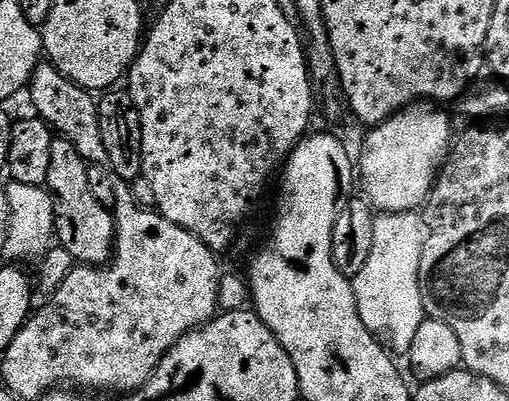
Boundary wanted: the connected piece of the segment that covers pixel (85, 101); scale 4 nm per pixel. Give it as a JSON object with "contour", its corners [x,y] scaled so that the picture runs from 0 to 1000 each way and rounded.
{"contour":[[[94,152],[77,155],[63,182],[57,227],[59,257],[67,264],[65,284],[86,299],[100,327],[136,352],[171,411],[212,409],[212,382],[204,382],[204,342],[196,342],[193,259],[179,229],[134,202],[134,192],[126,192],[126,182],[118,182],[118,172],[110,172]]]}

